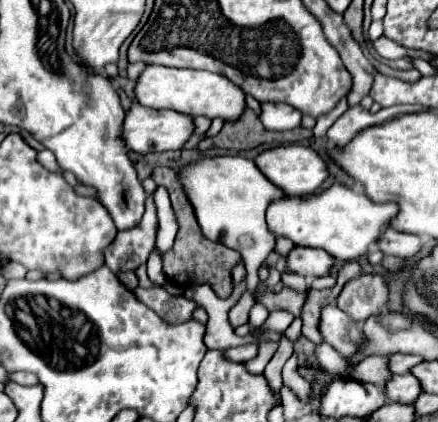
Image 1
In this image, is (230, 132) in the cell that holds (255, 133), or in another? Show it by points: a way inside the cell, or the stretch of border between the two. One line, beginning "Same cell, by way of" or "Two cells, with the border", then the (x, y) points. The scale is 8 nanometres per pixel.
Same cell, by way of (243, 139)

